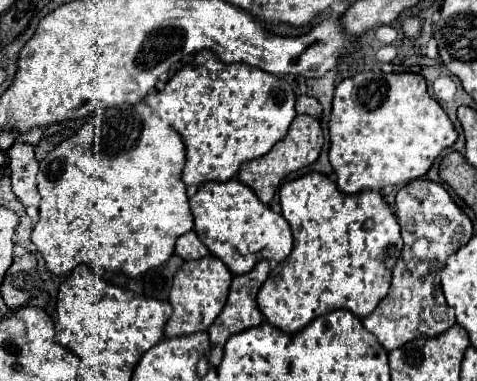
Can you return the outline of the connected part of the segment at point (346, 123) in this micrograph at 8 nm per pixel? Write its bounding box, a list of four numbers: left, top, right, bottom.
[329,71,457,195]

